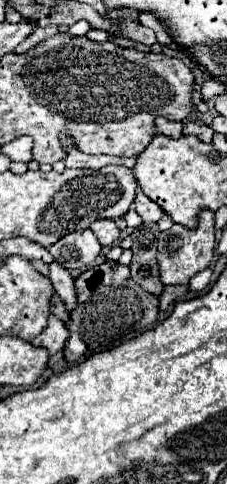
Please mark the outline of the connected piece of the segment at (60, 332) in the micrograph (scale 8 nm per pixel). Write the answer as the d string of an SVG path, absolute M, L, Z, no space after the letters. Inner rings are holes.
M51 314L47 328L45 328L37 338L33 338L31 342L33 342L35 346L47 348L49 354L55 354L55 352L63 350L67 338L69 338L69 330L65 328L65 324L63 324L59 318L55 318L55 316Z

